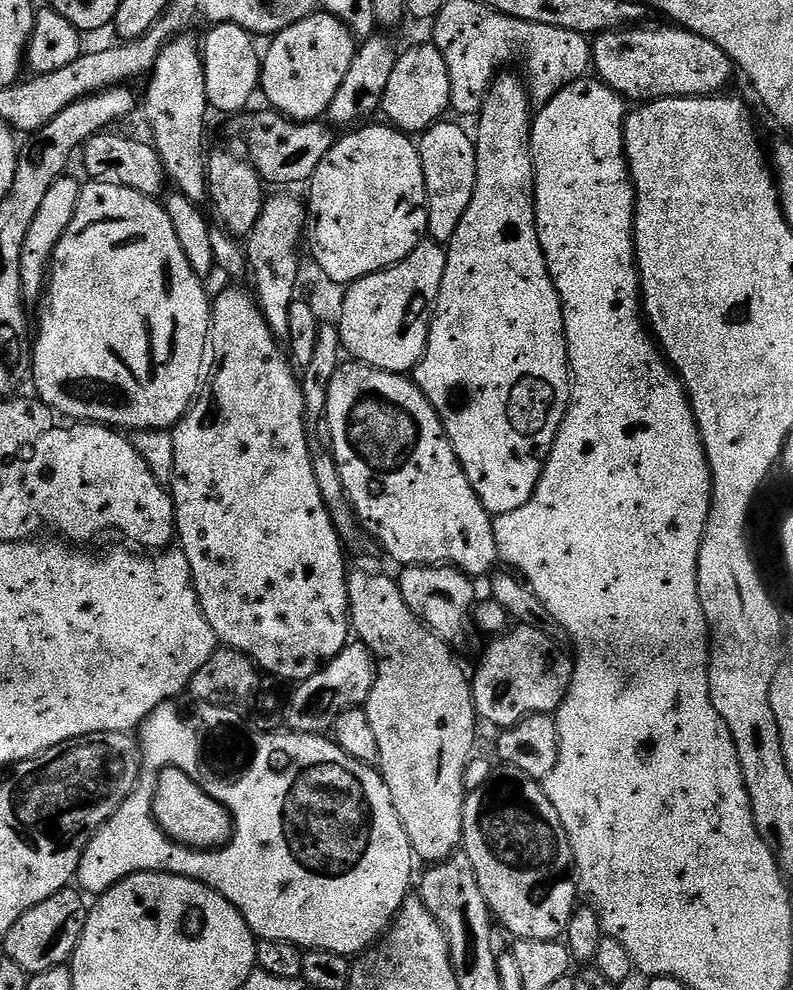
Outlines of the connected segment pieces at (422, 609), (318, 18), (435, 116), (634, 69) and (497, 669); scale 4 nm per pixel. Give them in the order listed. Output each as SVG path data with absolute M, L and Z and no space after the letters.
M408 566L398 576L400 593L410 610L428 629L453 649L460 650L468 636L478 603L473 577L451 566Z
M317 10L302 18L294 26L271 37L268 53L265 51L260 66L259 91L281 116L301 122L316 122L327 113L350 62L354 62L358 47L357 37L338 18Z
M435 43L416 44L399 53L396 57L394 74L390 74L390 83L386 85L386 94L382 105L382 116L391 127L405 134L423 134L441 119L445 111L451 109L450 102L450 70L446 70L446 58L436 49Z
M629 26L614 32L601 32L591 41L592 68L601 84L608 85L629 101L640 100L639 102L670 100L673 96L714 96L727 89L724 87L732 80L734 65L721 48L714 46L714 42L679 26L644 27Z
M516 626L495 637L492 644L484 652L480 665L470 676L472 686L472 701L476 707L477 717L488 724L493 724L496 730L513 728L519 720L526 716L543 716L555 713L560 707L564 696L568 693L570 679L566 668L558 661L552 660L552 644L536 629L536 626Z

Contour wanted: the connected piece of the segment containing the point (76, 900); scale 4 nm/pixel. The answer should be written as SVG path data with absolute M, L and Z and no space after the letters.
M65 890L46 898L34 910L26 910L10 930L8 937L2 941L3 955L26 973L50 970L59 964L68 964L72 953L76 951L84 923L88 921L89 909L84 908L85 897L79 891Z

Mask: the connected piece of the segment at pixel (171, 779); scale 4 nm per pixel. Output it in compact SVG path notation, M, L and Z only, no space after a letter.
M164 768L163 771L157 773L155 802L152 804L152 813L163 832L177 844L197 850L214 850L226 844L232 835L232 816L196 782L193 777L188 776L184 771L177 768Z

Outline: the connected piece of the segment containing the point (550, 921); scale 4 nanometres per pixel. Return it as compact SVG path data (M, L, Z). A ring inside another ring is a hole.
M504 770L501 776L499 774L489 776L485 784L478 786L478 790L465 795L464 809L462 810L462 834L464 835L462 852L468 858L468 865L474 870L474 878L478 878L482 898L486 898L493 917L499 923L500 920L504 923L505 930L513 932L513 937L522 940L560 940L568 931L568 923L578 904L578 893L575 883L570 879L570 873L573 871L572 851L568 849L568 840L564 837L564 829L560 827L558 814L554 810L554 806L550 806L550 798L544 793L541 781L532 780L529 776L523 776L515 770Z

